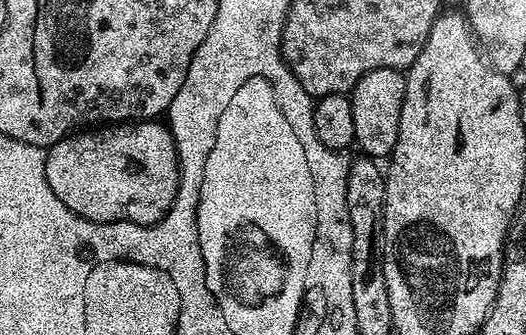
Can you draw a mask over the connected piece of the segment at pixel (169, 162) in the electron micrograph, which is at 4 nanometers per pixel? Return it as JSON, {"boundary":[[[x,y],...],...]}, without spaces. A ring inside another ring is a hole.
{"boundary":[[[125,121],[119,125],[104,125],[99,129],[84,129],[65,135],[47,148],[46,181],[54,189],[54,197],[74,213],[97,225],[134,223],[148,227],[157,223],[176,199],[180,184],[180,158],[171,131],[160,121]]]}

